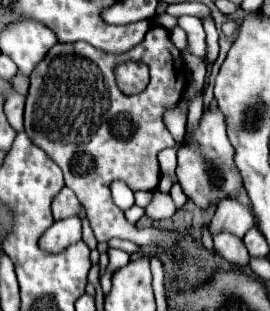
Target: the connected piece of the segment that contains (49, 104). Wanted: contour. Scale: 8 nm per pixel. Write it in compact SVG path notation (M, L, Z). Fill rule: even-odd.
M152 25L146 33L144 41L134 47L132 51L124 55L108 55L100 49L94 49L90 43L78 41L78 43L56 43L46 57L36 65L36 69L30 73L30 93L26 95L26 111L24 111L24 127L26 135L34 145L44 149L52 161L62 169L66 187L70 187L78 201L86 209L86 217L90 221L90 227L94 231L94 237L98 243L108 243L112 237L134 241L140 247L156 247L164 253L170 253L174 261L184 263L184 249L182 249L182 235L176 231L160 231L160 229L138 229L136 225L128 223L124 213L114 205L110 197L110 183L114 179L124 181L132 189L142 191L154 191L160 183L160 167L158 167L158 153L166 147L176 147L176 141L172 139L170 131L162 123L162 113L168 107L174 107L186 91L188 83L188 67L182 59L182 53L174 47L170 33L160 27ZM136 61L148 65L150 71L150 83L148 87L138 95L124 95L116 87L116 77L110 75L118 63Z

